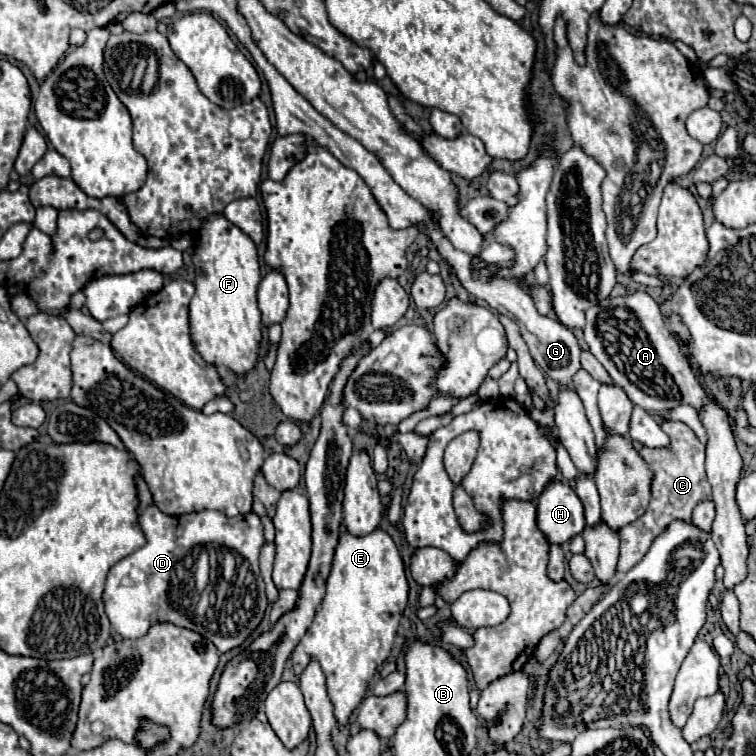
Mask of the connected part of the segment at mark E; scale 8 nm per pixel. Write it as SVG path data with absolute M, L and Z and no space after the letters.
M380 528L364 538L342 534L336 546L324 602L294 650L294 654L306 654L310 660L320 662L326 674L328 696L334 704L336 728L348 724L370 680L390 656L406 602L408 582L392 538Z

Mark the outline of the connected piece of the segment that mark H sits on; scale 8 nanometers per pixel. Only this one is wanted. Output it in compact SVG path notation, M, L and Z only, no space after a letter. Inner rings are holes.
M550 480L538 496L538 528L548 542L564 544L586 526L584 508L564 480Z

